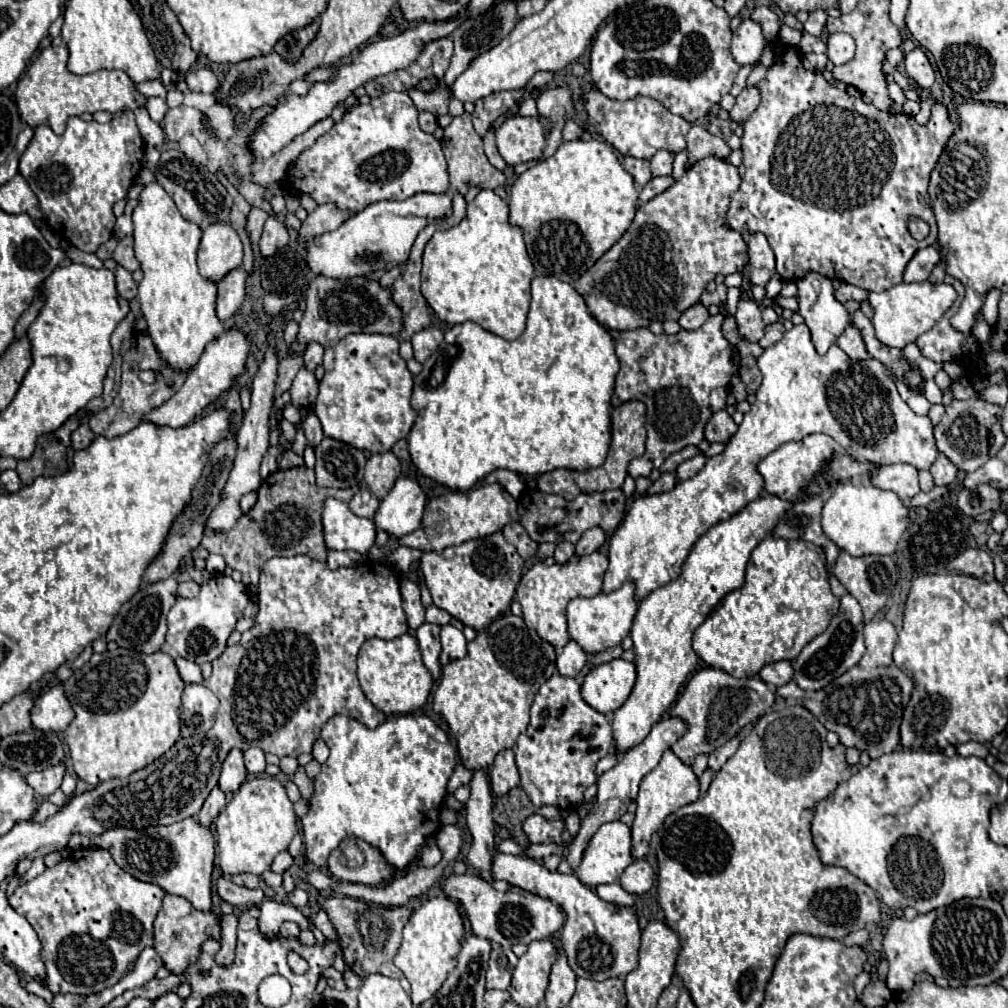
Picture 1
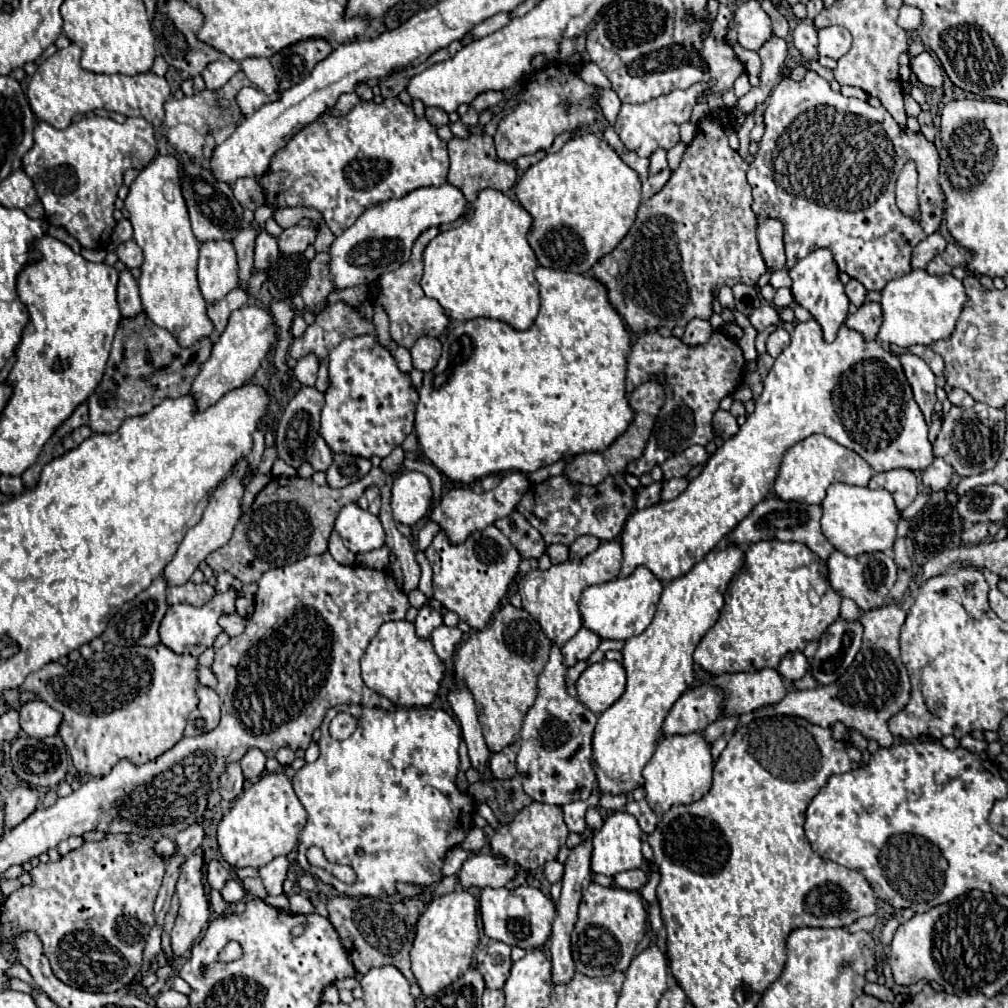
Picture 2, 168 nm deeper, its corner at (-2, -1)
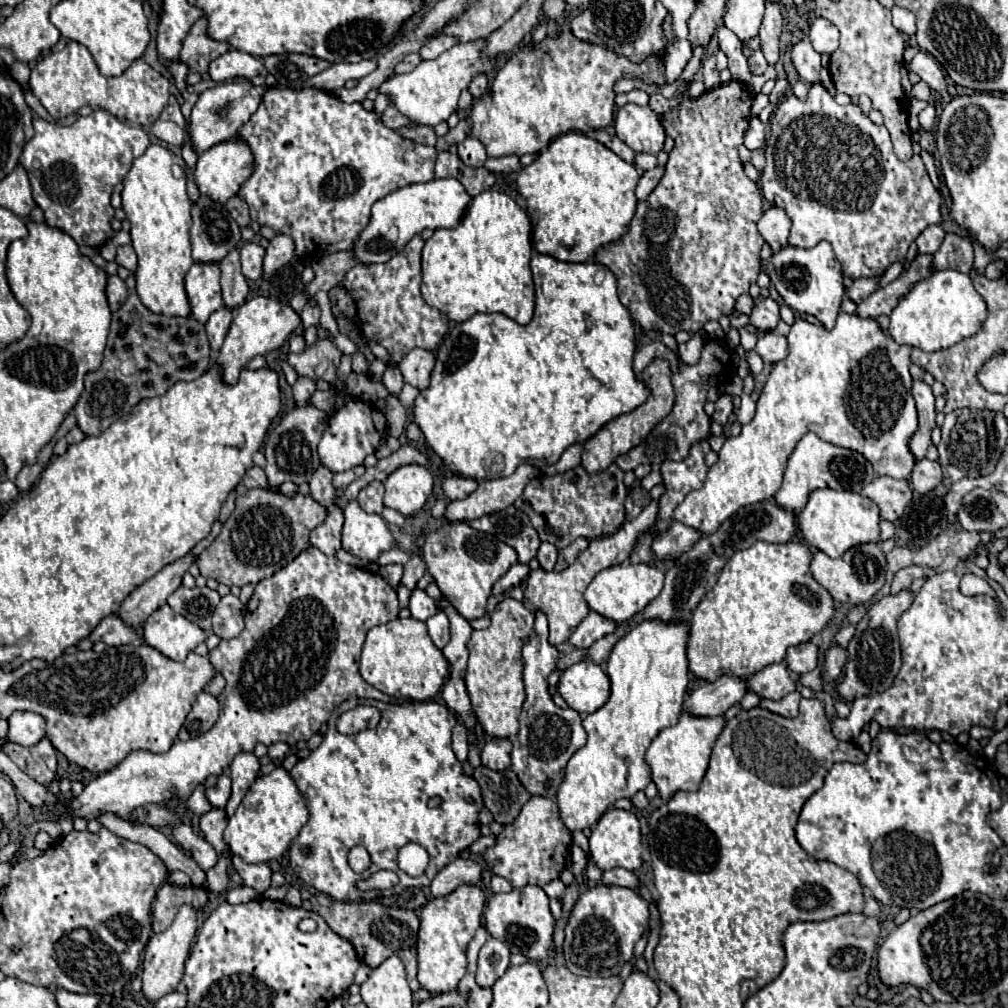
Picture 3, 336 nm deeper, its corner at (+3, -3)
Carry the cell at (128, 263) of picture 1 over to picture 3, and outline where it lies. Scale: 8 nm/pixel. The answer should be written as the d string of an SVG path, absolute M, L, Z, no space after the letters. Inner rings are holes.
M121 245L121 247L117 247L115 263L117 263L117 265L123 265L123 267L129 269L129 271L135 271L135 269L137 269L137 255L135 255L135 249L133 249L131 245Z

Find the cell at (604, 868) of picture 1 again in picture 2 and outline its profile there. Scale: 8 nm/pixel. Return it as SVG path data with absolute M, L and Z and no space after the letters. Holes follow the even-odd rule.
M616 811L606 817L604 827L592 837L592 871L616 875L628 869L640 869L644 857L640 851L642 829L634 815Z

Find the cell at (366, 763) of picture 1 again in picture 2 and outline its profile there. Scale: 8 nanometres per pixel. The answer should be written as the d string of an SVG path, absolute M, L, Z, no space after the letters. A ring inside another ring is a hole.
M338 705L326 713L320 731L320 757L314 763L306 763L302 769L298 769L292 779L294 791L308 811L308 823L300 833L296 859L298 865L324 885L334 887L338 893L350 897L366 895L386 899L396 895L398 881L422 887L438 883L442 879L446 853L466 839L468 831L472 829L474 815L474 799L456 787L456 773L460 765L458 745L462 739L460 725L446 711L430 707L396 709L390 713L382 707ZM340 711L356 715L360 723L348 739L336 741L330 737L328 725ZM310 845L318 845L330 863L350 865L358 875L356 883L344 885L326 869L310 865L306 859L306 849ZM356 849L364 849L364 855L356 855Z

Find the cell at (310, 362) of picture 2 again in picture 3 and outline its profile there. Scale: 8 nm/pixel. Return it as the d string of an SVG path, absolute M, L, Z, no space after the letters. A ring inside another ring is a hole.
M297 377L297 383L293 385L295 403L297 403L297 405L307 403L313 391L315 391L315 381L313 381L313 379L309 379L309 377Z

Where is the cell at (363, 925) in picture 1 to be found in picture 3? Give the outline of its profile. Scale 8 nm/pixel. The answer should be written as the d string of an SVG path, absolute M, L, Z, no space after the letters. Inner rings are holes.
M315 893L309 899L313 911L317 911L325 923L343 939L347 939L359 957L367 967L375 969L379 967L385 959L389 957L401 957L405 963L407 971L407 981L413 991L419 989L417 983L417 931L419 931L419 917L411 909L401 909L401 907L389 907L377 901L361 901L361 903L345 903L345 901L335 901L329 895Z

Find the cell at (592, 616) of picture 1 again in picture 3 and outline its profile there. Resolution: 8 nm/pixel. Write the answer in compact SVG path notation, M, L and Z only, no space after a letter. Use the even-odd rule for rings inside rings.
M615 565L611 569L601 571L587 591L583 593L587 605L591 611L601 613L601 617L609 617L617 627L627 623L637 611L643 611L663 589L663 571L659 567L647 567L647 565Z

